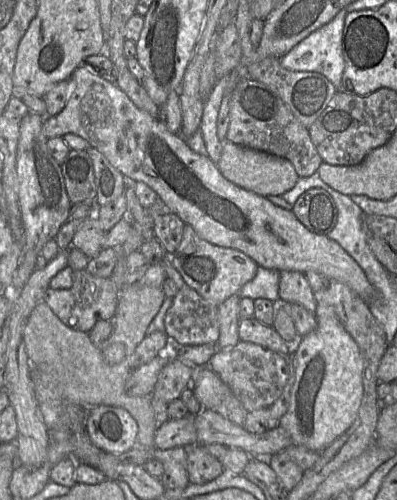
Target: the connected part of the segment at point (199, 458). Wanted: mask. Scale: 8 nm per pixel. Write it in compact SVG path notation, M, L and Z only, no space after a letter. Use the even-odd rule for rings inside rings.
M195 444L187 449L187 472L190 483L205 484L217 478L224 470L219 459L212 456L204 445Z

